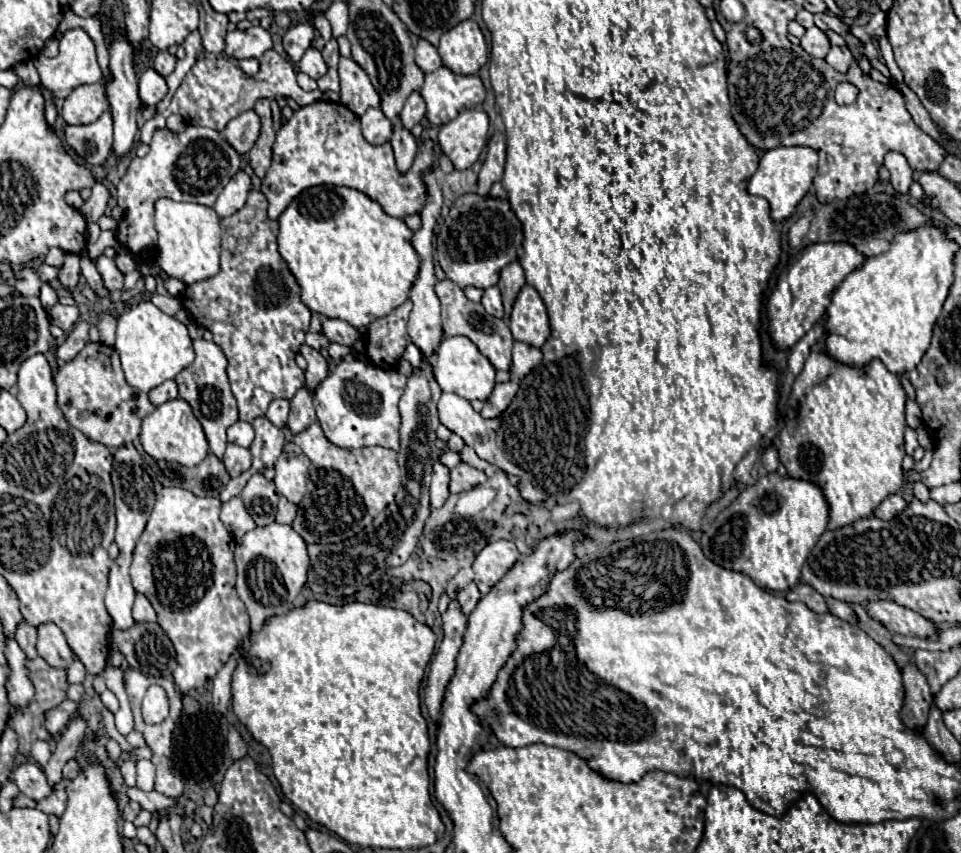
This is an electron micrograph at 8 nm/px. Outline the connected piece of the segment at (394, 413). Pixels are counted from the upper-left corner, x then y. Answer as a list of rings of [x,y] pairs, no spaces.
[[[362,360],[340,362],[334,372],[330,372],[330,376],[318,386],[314,396],[318,422],[326,438],[340,448],[384,446],[398,452],[398,400],[402,396],[404,384],[406,376],[394,368],[376,368],[374,364]]]

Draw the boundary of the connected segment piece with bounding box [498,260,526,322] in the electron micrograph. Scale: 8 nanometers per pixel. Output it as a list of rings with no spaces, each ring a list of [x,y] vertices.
[[[514,260],[512,264],[504,266],[504,272],[500,272],[500,280],[498,280],[498,288],[502,292],[502,298],[504,298],[504,310],[506,310],[506,316],[504,320],[508,322],[508,316],[510,316],[510,310],[512,310],[512,304],[516,300],[516,294],[518,290],[526,284],[524,280],[524,270],[520,266],[518,260]]]

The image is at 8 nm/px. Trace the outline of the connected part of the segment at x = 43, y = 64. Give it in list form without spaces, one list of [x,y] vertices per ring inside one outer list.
[[[74,28],[62,34],[60,38],[60,48],[58,48],[58,56],[54,58],[46,58],[46,56],[38,56],[34,60],[40,78],[42,78],[42,88],[46,88],[54,98],[66,98],[76,86],[80,84],[92,84],[92,82],[100,82],[102,80],[102,70],[96,62],[96,48],[92,38],[82,30],[82,28]]]

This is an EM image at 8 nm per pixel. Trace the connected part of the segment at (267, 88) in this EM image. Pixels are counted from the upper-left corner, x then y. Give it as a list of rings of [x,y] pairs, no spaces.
[[[274,50],[264,52],[264,56],[260,58],[260,72],[256,76],[244,74],[234,62],[230,62],[224,56],[212,56],[212,58],[208,56],[206,60],[200,58],[192,66],[192,70],[184,76],[182,84],[178,86],[178,90],[172,96],[168,114],[180,114],[186,124],[208,126],[208,128],[214,128],[220,132],[220,130],[224,130],[228,120],[240,116],[246,110],[252,110],[252,106],[258,98],[276,98],[276,96],[294,98],[300,106],[306,106],[306,104],[320,100],[322,92],[320,90],[304,92],[296,84],[296,72],[294,72],[290,60],[276,54]]]

